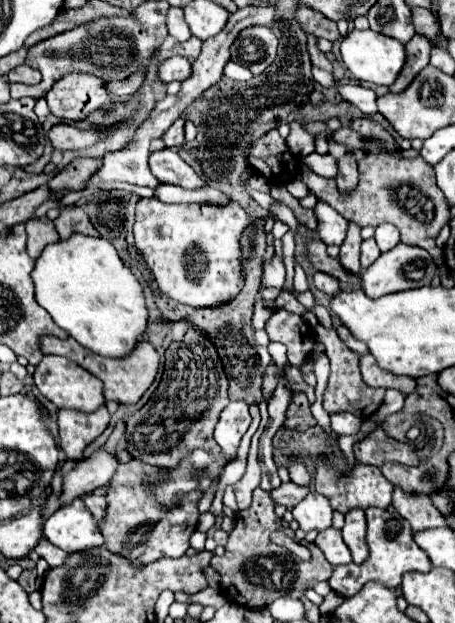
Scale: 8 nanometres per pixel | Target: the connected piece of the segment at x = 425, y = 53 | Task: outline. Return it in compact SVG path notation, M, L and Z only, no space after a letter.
M417 34L411 42L405 44L405 48L407 48L407 64L403 66L399 80L395 80L395 84L389 86L389 92L403 92L413 82L413 78L429 64L431 44L427 38Z

